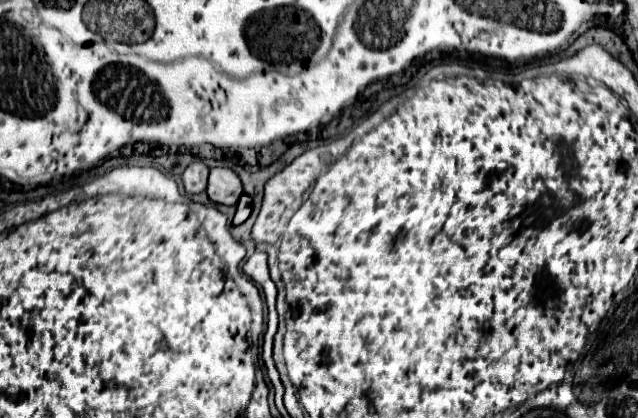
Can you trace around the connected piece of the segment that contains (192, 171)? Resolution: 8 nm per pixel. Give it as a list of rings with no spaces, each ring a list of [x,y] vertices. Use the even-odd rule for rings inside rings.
[[[194,161],[186,167],[186,171],[182,173],[182,181],[184,181],[184,189],[186,193],[202,193],[208,185],[208,167],[202,161]]]

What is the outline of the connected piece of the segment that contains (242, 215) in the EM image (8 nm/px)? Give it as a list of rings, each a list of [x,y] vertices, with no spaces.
[[[248,195],[240,197],[240,201],[236,205],[236,215],[234,215],[234,221],[232,221],[234,225],[240,225],[250,217],[250,203],[252,203],[252,199]]]

